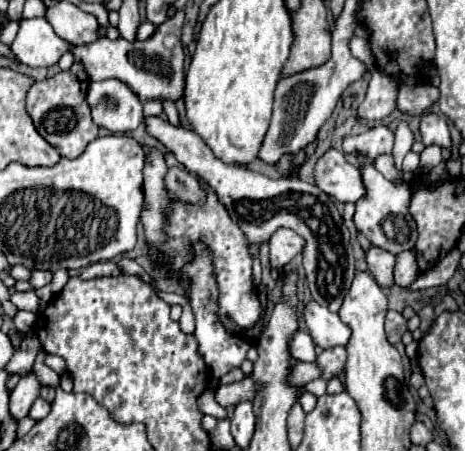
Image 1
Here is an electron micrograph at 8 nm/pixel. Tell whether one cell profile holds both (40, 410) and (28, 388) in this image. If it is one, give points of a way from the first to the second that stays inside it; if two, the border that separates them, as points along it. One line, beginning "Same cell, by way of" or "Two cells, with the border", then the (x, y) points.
Two cells, with the border (28, 416), (31, 407), (33, 406), (33, 403), (40, 396)

